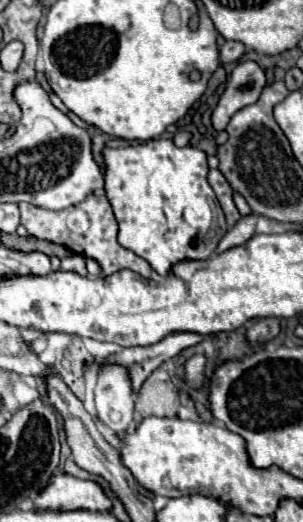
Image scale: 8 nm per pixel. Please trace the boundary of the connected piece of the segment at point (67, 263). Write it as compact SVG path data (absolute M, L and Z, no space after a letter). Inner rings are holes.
M71 255L71 257L65 257L61 261L61 269L63 271L73 271L73 273L79 273L79 275L87 275L87 269L85 269L85 259L81 255Z

